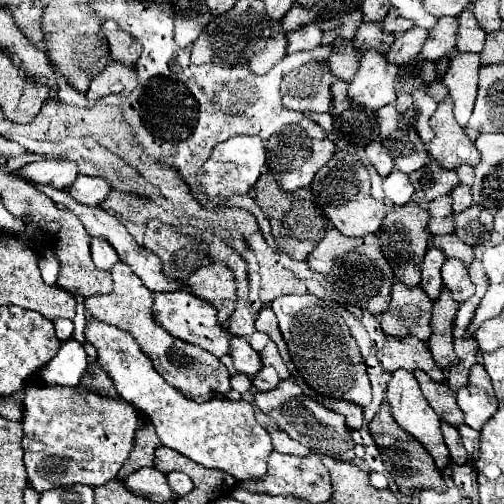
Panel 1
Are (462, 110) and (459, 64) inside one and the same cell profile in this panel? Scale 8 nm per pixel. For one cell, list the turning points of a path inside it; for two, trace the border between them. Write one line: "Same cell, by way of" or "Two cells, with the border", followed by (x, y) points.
Same cell, by way of (463, 87)

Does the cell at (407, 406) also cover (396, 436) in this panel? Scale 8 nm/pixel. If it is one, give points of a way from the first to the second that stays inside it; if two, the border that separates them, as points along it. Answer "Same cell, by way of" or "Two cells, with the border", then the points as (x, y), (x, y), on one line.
Two cells, with the border (383, 404), (390, 405), (392, 417), (394, 417), (396, 423), (403, 427), (408, 435), (414, 437), (430, 453), (436, 467), (441, 470)

